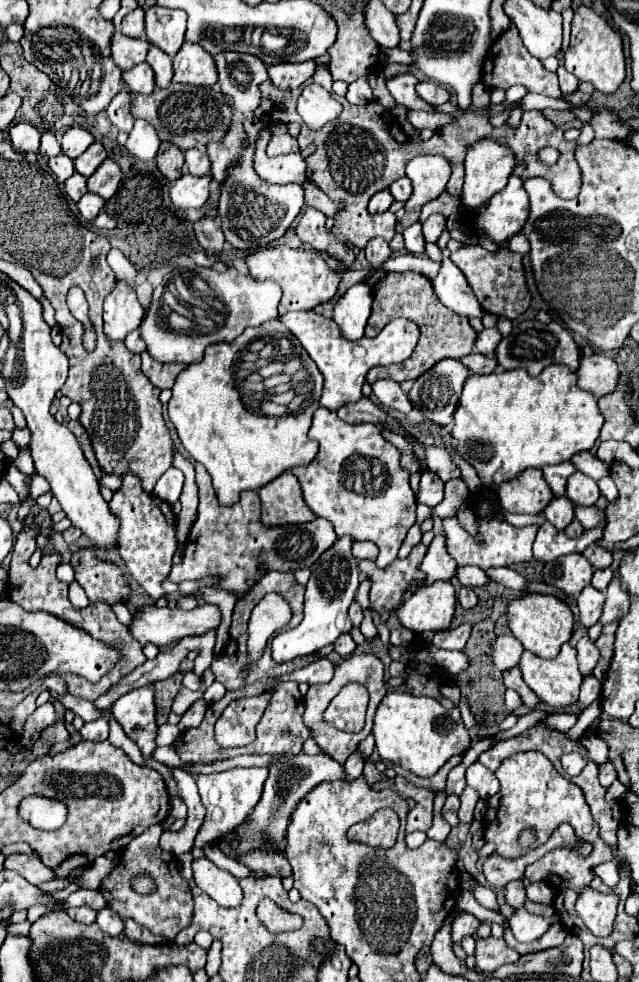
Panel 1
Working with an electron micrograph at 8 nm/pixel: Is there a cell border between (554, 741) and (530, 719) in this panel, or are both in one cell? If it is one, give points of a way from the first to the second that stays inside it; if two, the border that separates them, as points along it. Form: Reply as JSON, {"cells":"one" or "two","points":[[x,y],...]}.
{"cells":"two","points":[[494,743],[498,742],[498,740],[515,738],[522,734],[522,732],[532,728],[532,726],[543,722]]}

